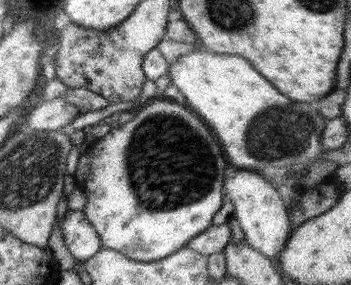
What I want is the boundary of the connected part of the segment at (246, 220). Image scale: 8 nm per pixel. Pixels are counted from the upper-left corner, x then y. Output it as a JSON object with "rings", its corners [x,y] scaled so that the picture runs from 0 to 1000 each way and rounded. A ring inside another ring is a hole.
{"rings":[[[670,593],[661,621],[641,625],[635,663],[638,684],[647,684],[667,716],[661,765],[684,786],[698,846],[712,867],[769,905],[786,930],[789,895],[795,881],[803,881],[838,800],[829,786],[829,754],[821,751],[789,663],[732,600],[701,593]]]}

